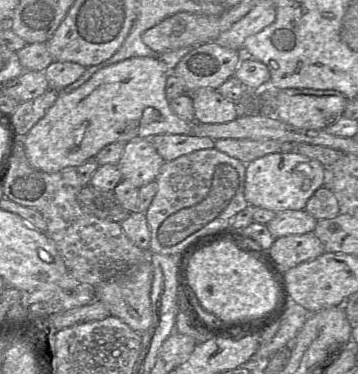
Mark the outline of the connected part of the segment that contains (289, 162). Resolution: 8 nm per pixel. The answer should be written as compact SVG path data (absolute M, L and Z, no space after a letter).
M296 152L273 153L247 164L244 197L254 207L279 213L304 210L307 201L324 186L324 165Z

